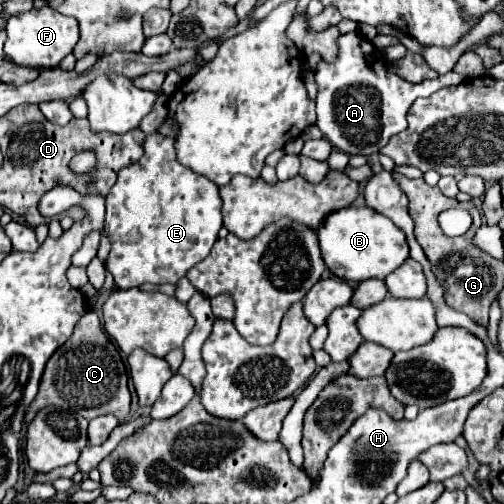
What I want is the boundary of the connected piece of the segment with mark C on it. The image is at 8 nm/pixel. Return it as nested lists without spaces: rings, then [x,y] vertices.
[[[88,312],[76,326],[74,334],[66,344],[62,344],[46,364],[46,370],[40,380],[40,390],[34,402],[30,404],[24,422],[28,424],[44,406],[70,408],[72,412],[82,414],[86,420],[92,420],[102,414],[114,414],[120,422],[130,412],[130,392],[128,392],[128,374],[122,362],[118,348],[104,334],[100,318],[96,312]]]

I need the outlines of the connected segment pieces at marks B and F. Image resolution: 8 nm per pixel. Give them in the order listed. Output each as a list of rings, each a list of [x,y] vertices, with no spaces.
[[[348,206],[338,212],[332,212],[318,228],[318,240],[328,270],[334,276],[348,282],[362,282],[368,278],[384,280],[390,272],[394,272],[406,262],[410,252],[404,232],[396,228],[396,224],[390,218],[366,206]]]
[[[48,6],[36,10],[32,8],[30,12],[12,16],[6,22],[6,44],[4,44],[4,54],[18,66],[30,66],[30,68],[56,68],[66,54],[72,52],[76,42],[80,40],[78,32],[78,22],[70,16],[64,16]]]

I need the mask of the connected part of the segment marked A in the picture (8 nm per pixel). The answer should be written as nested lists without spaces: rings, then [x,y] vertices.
[[[350,32],[338,36],[338,56],[332,64],[318,62],[314,70],[314,80],[318,86],[316,110],[318,110],[318,128],[322,134],[342,152],[346,154],[362,154],[372,156],[380,148],[388,144],[392,136],[406,130],[406,112],[414,104],[418,96],[430,96],[436,90],[452,84],[460,84],[464,80],[462,74],[450,72],[446,76],[424,80],[412,84],[402,80],[398,74],[390,74],[386,70],[386,60],[372,46],[372,42],[364,40],[358,32]]]

